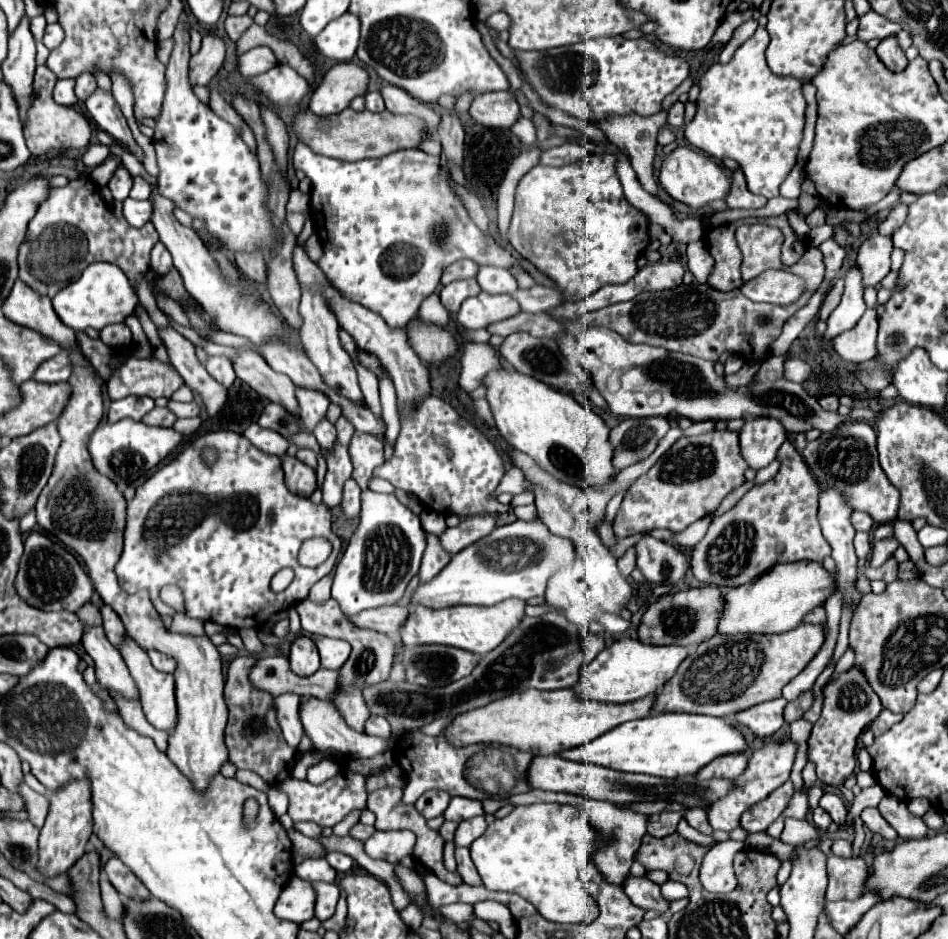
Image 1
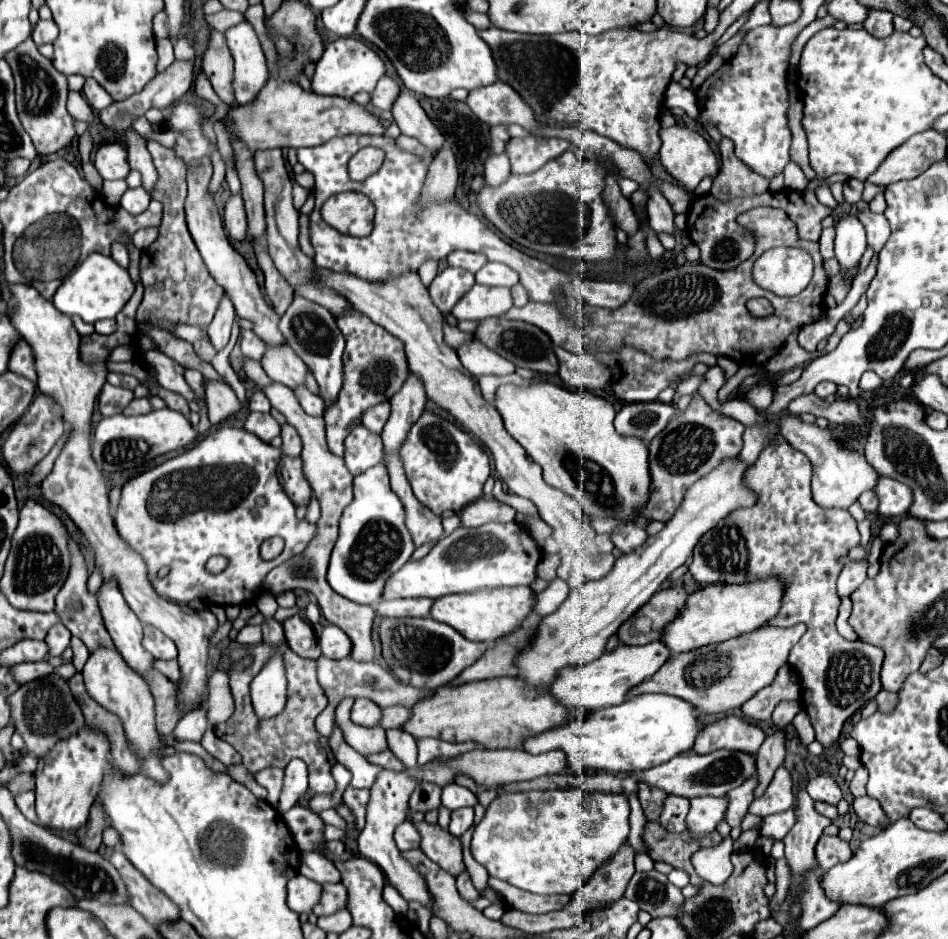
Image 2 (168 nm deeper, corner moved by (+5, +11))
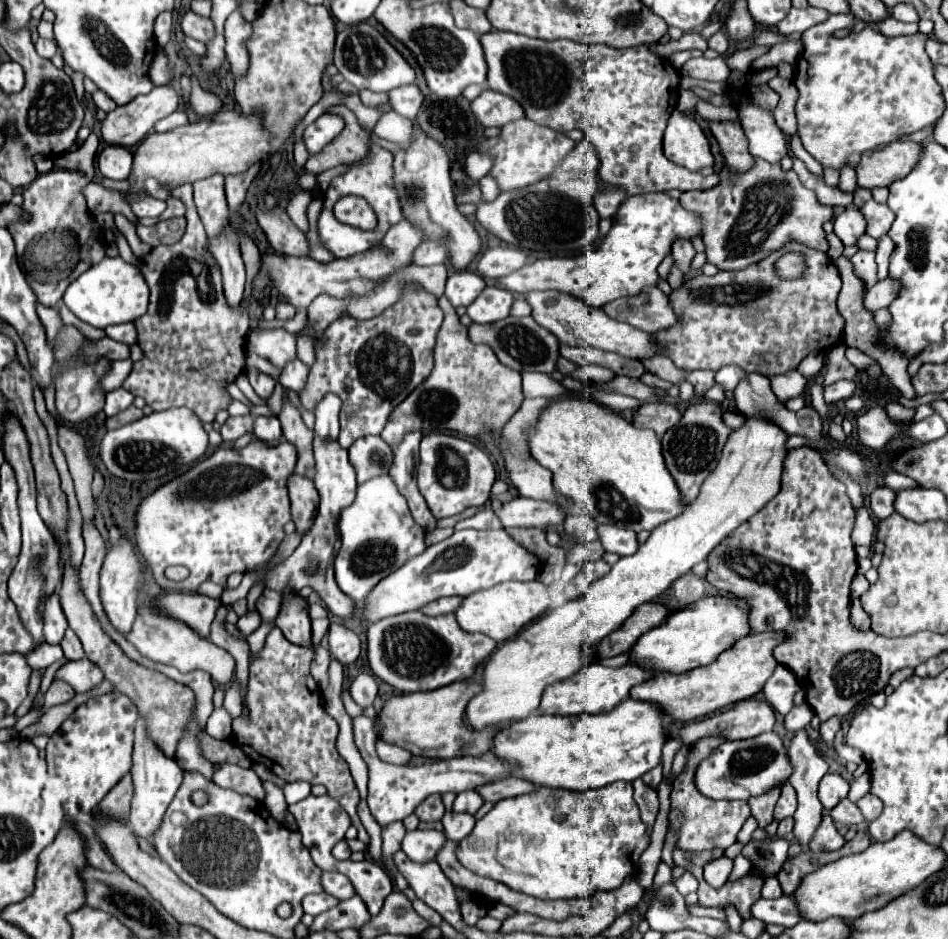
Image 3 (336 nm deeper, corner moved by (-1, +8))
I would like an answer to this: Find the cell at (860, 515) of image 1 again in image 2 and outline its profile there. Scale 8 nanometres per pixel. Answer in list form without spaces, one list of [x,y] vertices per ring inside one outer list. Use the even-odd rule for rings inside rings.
[[[863,492],[863,494],[859,496],[859,504],[861,504],[861,508],[863,508],[865,512],[869,512],[869,514],[873,514],[873,512],[877,510],[877,498],[875,498],[873,492]]]

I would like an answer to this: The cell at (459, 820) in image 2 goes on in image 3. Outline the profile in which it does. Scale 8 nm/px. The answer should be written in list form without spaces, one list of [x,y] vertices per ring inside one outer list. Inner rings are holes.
[[[447,811],[441,819],[443,823],[443,833],[449,841],[459,843],[461,839],[465,839],[471,829],[475,827],[475,817],[467,815],[467,813],[455,813],[455,811]]]

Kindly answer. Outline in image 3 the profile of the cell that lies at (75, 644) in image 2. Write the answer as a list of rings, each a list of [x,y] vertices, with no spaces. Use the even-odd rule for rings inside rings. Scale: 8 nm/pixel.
[[[71,629],[65,631],[65,637],[63,637],[63,641],[61,641],[61,647],[63,647],[65,657],[67,657],[69,661],[71,661],[71,659],[83,659],[83,657],[85,657],[85,653],[83,653],[83,649],[81,649],[81,643],[79,643],[77,635],[75,635]]]

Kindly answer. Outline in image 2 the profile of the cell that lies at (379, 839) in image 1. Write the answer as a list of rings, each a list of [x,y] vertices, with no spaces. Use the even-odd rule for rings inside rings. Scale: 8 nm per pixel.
[[[405,820],[403,824],[399,824],[395,828],[395,844],[403,852],[405,850],[411,850],[411,848],[417,848],[419,846],[419,840],[421,840],[421,836],[419,836],[419,832],[415,830],[415,826],[409,820]]]

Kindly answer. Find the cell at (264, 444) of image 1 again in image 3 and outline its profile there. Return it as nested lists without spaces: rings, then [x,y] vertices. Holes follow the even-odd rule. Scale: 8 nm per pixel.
[[[257,417],[253,433],[263,441],[277,441],[281,439],[281,423],[277,417]]]

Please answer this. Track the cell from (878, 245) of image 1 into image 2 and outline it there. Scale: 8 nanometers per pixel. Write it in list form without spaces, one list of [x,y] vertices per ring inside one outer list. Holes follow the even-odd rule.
[[[871,210],[861,212],[859,220],[861,220],[861,224],[867,230],[867,242],[869,242],[869,246],[873,248],[875,254],[879,254],[883,250],[885,242],[889,240],[889,236],[891,236],[889,222],[885,220],[883,214],[873,214]]]

